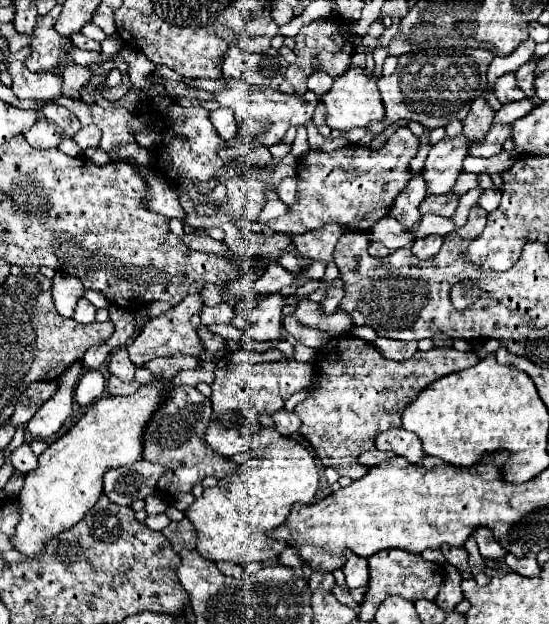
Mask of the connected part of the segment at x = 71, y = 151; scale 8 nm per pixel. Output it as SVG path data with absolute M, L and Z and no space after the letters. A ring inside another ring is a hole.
M65 138L61 144L59 144L59 150L63 152L63 154L67 154L67 156L81 156L83 154L83 150L75 144L75 140L73 138Z

